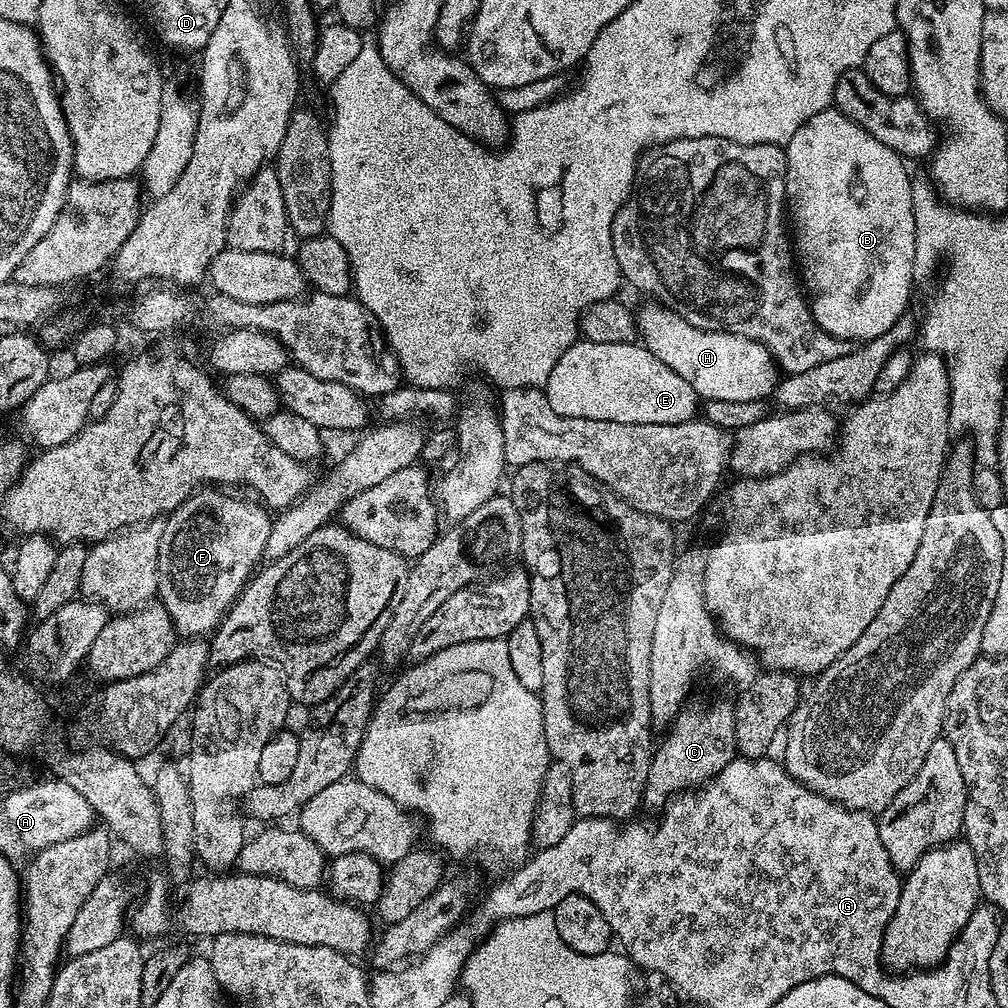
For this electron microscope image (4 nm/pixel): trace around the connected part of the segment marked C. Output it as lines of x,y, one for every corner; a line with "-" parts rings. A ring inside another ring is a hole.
716,700
705,708
692,708
681,711
680,715
672,721
667,729
664,741
655,745
650,762
650,770
646,774
643,803
667,805
668,801
689,791
695,790
714,779
731,760
737,759
736,750
736,719
734,718
735,703
729,700

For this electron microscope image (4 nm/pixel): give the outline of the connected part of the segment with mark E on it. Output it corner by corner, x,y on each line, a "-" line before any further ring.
577,339
555,363
544,393
551,408
562,417
594,418
626,425
678,425
695,419
700,410
700,397
694,388
638,342
600,343

